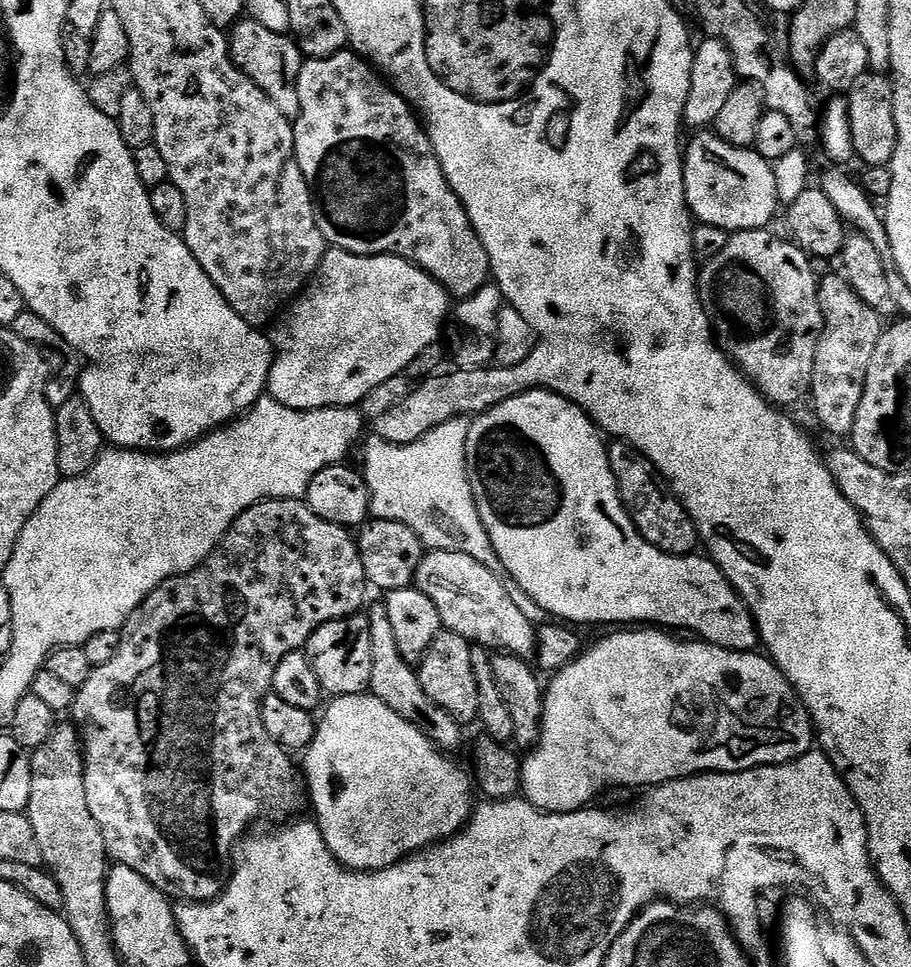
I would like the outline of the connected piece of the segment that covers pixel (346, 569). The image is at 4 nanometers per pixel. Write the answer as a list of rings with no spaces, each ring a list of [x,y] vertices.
[[[264,500],[236,519],[234,526],[230,526],[224,535],[224,541],[193,572],[162,582],[162,586],[158,586],[144,599],[142,606],[134,610],[132,617],[119,631],[118,654],[114,654],[106,666],[92,669],[90,678],[86,678],[84,685],[76,689],[76,701],[70,713],[84,741],[86,806],[90,806],[94,822],[98,822],[98,830],[102,830],[109,861],[130,866],[130,870],[138,870],[146,882],[173,901],[215,900],[227,888],[234,871],[234,853],[242,837],[249,831],[247,828],[255,820],[269,816],[272,820],[280,820],[276,822],[288,822],[299,817],[304,807],[309,807],[306,777],[286,749],[274,742],[270,734],[266,734],[266,726],[262,722],[262,705],[272,692],[274,672],[286,654],[301,651],[318,626],[357,615],[365,607],[364,599],[368,592],[370,585],[362,566],[360,546],[357,537],[349,529],[318,518],[318,514],[314,514],[307,503],[300,500]]]

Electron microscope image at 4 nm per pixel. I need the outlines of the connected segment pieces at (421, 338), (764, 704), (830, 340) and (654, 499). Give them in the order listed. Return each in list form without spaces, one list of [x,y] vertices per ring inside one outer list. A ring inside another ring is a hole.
[[[329,247],[325,251],[322,262],[316,268],[316,275],[305,284],[304,291],[287,305],[286,311],[275,325],[277,328],[270,332],[274,359],[268,375],[267,395],[282,402],[282,406],[299,412],[312,412],[315,408],[351,409],[353,406],[360,406],[366,396],[382,383],[395,376],[405,375],[408,372],[407,368],[439,338],[440,331],[444,328],[444,319],[450,316],[448,303],[450,303],[450,297],[447,290],[430,273],[423,272],[419,266],[404,260],[401,256],[356,256],[341,248]]]
[[[616,630],[613,636],[608,636],[605,640],[597,642],[593,648],[585,647],[577,656],[574,662],[570,662],[570,666],[566,666],[561,672],[555,673],[551,677],[552,681],[547,681],[546,691],[544,693],[544,717],[542,718],[542,726],[540,727],[540,743],[535,749],[529,751],[522,760],[522,778],[520,779],[520,787],[522,789],[523,799],[529,804],[533,804],[535,808],[542,812],[578,812],[587,809],[593,803],[592,800],[599,794],[603,788],[644,788],[649,786],[659,786],[661,784],[669,784],[672,780],[684,780],[688,776],[698,776],[710,772],[745,772],[751,768],[767,768],[774,764],[790,764],[797,760],[800,756],[813,751],[814,748],[814,729],[812,726],[812,717],[809,716],[807,710],[804,709],[804,703],[800,700],[800,695],[792,689],[792,684],[776,669],[775,664],[767,655],[759,654],[755,651],[751,652],[735,652],[729,648],[719,648],[713,644],[707,643],[699,638],[688,638],[688,641],[675,640],[675,635],[669,634],[664,630]]]
[[[843,275],[828,276],[819,281],[820,305],[824,315],[824,333],[814,362],[814,378],[810,401],[816,411],[816,420],[832,436],[851,437],[854,420],[858,414],[858,402],[862,402],[862,390],[866,390],[866,374],[870,370],[870,358],[878,350],[885,321],[854,290]]]
[[[612,442],[607,445],[610,470],[616,479],[616,489],[620,501],[628,512],[634,526],[658,550],[671,556],[690,556],[697,551],[698,537],[696,527],[688,517],[686,509],[680,505],[680,499],[658,479],[658,473],[650,458],[632,444]],[[657,480],[657,481],[656,481]],[[660,484],[661,485],[660,485]]]

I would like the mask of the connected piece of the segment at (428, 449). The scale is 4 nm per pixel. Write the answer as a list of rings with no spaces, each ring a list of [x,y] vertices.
[[[467,419],[447,420],[413,444],[388,444],[369,439],[362,475],[372,499],[371,515],[377,520],[402,522],[418,534],[425,549],[470,554],[495,576],[505,575],[502,562],[482,526],[476,509],[466,458]]]

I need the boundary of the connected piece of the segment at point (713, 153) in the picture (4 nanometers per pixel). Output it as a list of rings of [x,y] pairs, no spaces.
[[[700,130],[693,136],[683,149],[688,211],[699,223],[718,226],[729,234],[767,229],[778,209],[772,164],[752,148],[730,146],[715,131]]]

